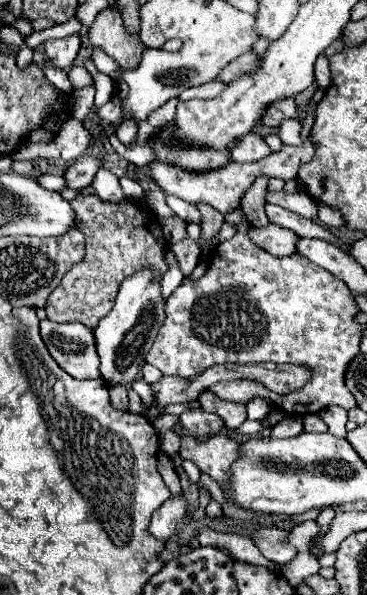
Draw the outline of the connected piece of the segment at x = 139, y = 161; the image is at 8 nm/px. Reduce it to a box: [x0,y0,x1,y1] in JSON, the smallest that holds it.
[109,136,159,166]

